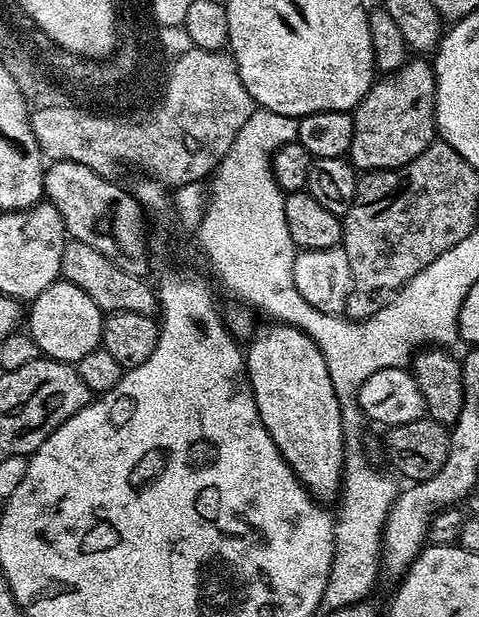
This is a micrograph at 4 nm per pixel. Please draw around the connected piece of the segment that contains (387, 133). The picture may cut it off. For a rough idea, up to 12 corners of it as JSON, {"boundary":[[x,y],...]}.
{"boundary":[[379,76],[353,110],[348,161],[399,169],[436,140],[434,85]]}

